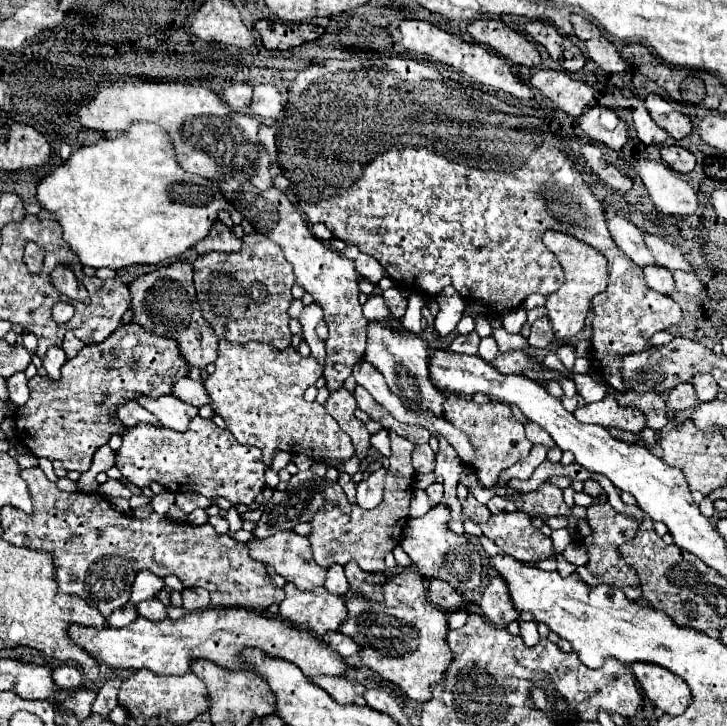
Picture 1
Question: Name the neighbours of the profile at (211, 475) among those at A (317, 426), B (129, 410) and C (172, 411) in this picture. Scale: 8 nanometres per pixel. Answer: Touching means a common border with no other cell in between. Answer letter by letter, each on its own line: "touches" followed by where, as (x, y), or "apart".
A: touches (248, 445)
B: touches (144, 422)
C: touches (180, 431)

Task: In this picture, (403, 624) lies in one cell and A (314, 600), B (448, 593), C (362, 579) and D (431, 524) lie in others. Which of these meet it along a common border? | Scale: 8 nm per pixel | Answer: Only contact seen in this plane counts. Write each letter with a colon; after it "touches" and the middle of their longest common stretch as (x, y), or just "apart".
A: touches (347, 613)
B: touches (430, 601)
C: touches (369, 599)
D: touches (420, 573)

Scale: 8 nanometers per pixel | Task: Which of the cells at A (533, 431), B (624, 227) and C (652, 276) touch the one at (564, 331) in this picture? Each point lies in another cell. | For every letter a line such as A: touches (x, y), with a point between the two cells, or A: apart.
A: apart
B: apart
C: apart

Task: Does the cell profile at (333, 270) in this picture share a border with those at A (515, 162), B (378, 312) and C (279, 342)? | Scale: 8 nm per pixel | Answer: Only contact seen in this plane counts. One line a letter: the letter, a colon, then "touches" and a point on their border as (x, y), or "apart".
A: touches (301, 212)
B: touches (363, 314)
C: touches (281, 251)

